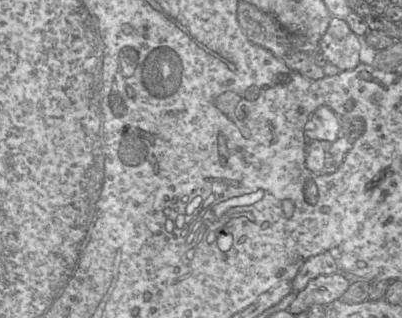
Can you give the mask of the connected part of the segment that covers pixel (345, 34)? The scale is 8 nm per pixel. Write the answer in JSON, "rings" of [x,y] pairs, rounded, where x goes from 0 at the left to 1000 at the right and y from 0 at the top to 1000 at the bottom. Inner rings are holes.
{"rings":[[[828,50],[794,129],[794,154],[818,198],[848,223],[876,220],[905,189],[905,142],[858,60]]]}

